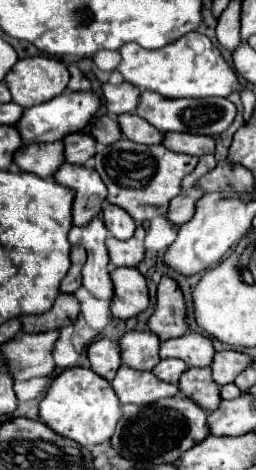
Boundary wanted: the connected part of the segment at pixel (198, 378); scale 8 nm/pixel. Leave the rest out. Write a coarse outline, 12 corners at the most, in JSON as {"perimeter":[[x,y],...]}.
{"perimeter":[[188,368],[182,394],[204,410],[220,404],[210,368]]}

